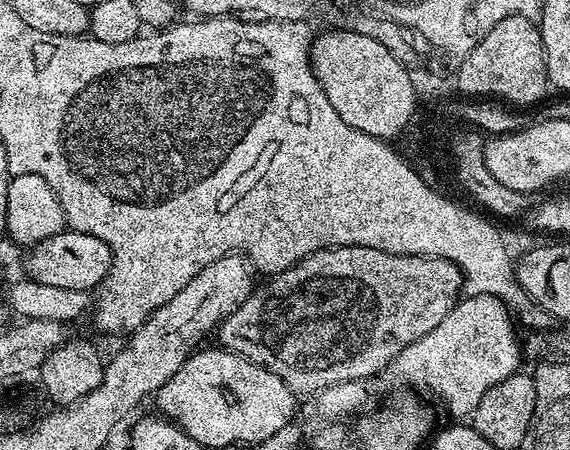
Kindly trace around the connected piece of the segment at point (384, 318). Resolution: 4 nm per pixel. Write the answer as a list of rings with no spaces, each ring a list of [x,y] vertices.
[[[328,247],[325,251],[316,251],[315,254],[308,255],[305,259],[294,263],[287,270],[272,276],[268,282],[266,287],[258,286],[253,294],[247,297],[247,301],[243,301],[243,305],[239,305],[239,309],[235,309],[235,313],[231,313],[224,319],[215,332],[215,339],[221,342],[218,344],[224,350],[241,355],[247,361],[275,373],[275,377],[282,379],[291,390],[301,397],[309,394],[312,396],[331,385],[339,385],[356,379],[368,380],[369,375],[375,374],[376,371],[377,374],[384,372],[385,368],[389,366],[389,362],[399,353],[403,353],[403,349],[407,345],[419,341],[419,337],[427,337],[427,333],[431,333],[431,329],[435,329],[451,313],[463,295],[461,269],[451,261],[436,259],[430,255],[396,255],[370,247]]]

